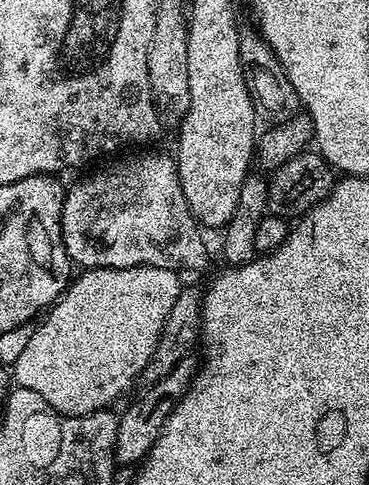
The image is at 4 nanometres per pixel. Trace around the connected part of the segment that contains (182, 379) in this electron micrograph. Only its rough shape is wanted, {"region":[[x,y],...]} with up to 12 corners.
{"region":[[197,361],[165,379],[118,414],[115,460],[138,466],[187,394]]}

